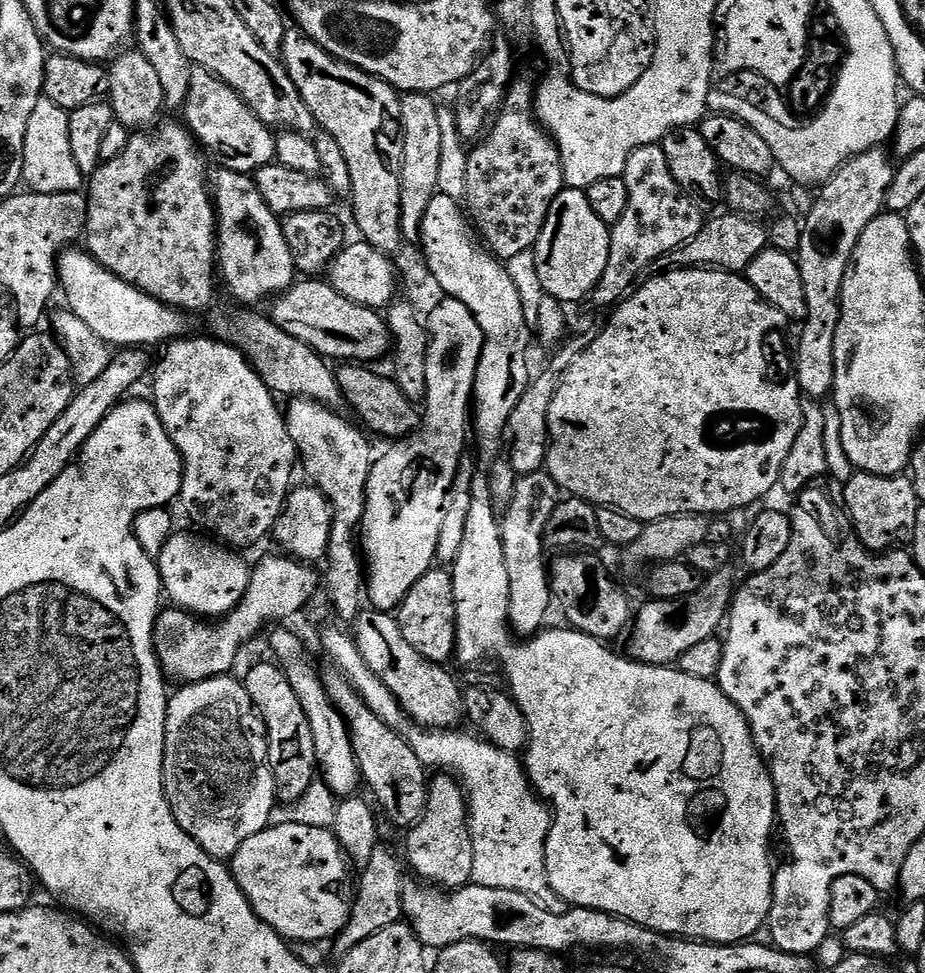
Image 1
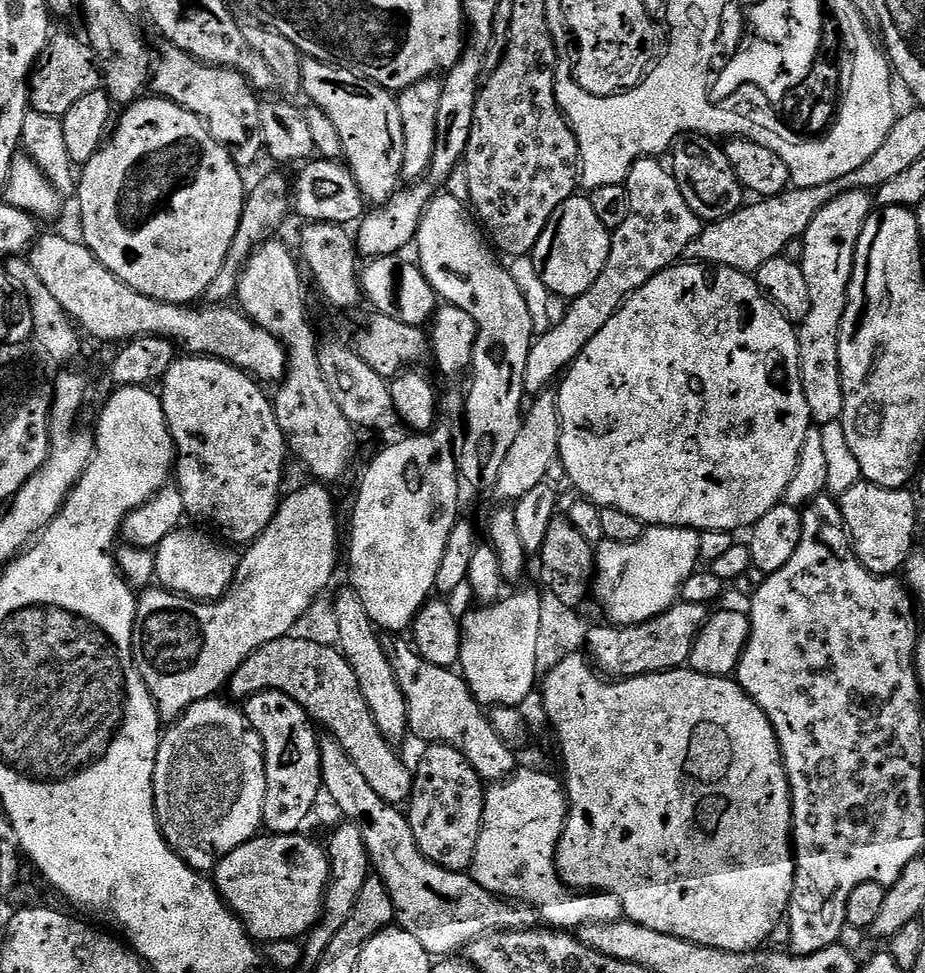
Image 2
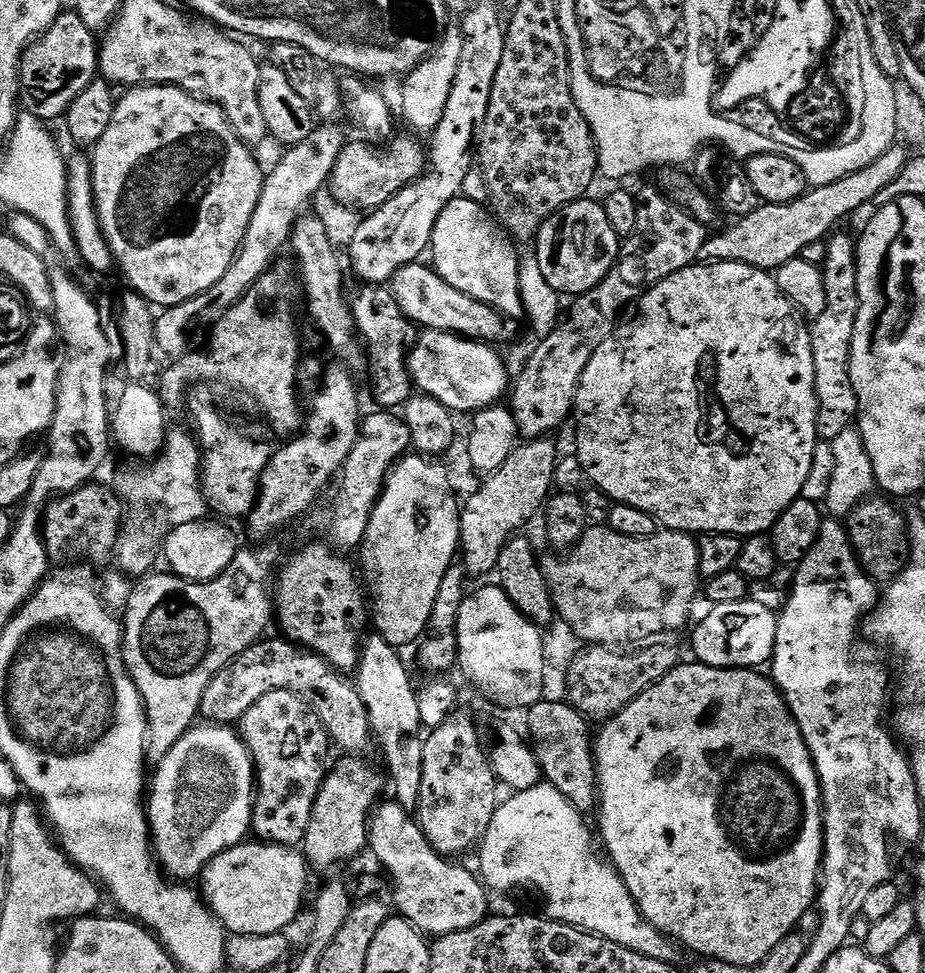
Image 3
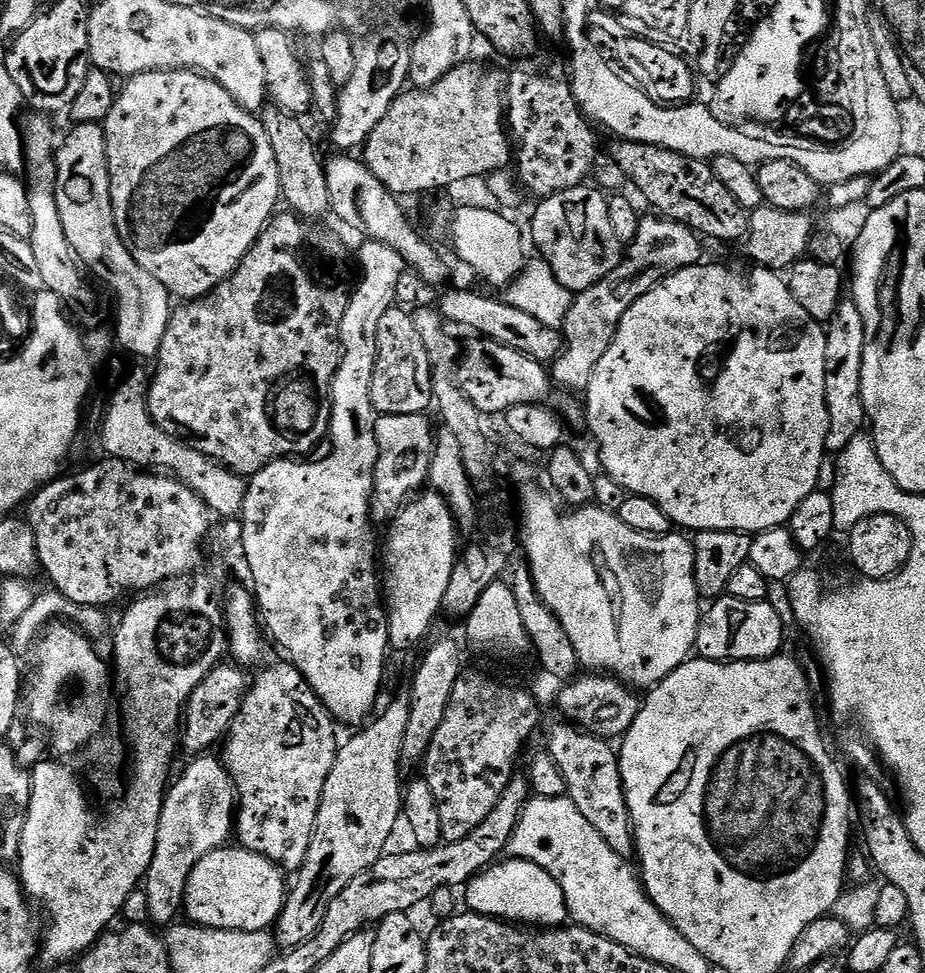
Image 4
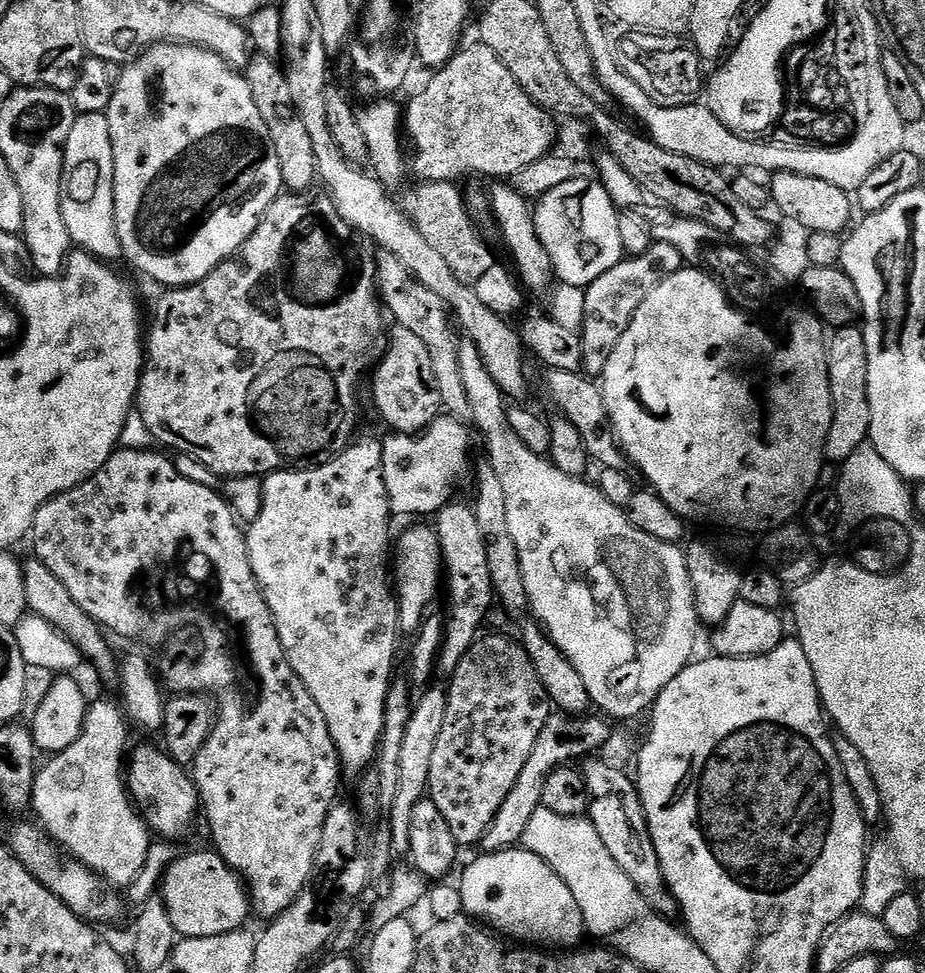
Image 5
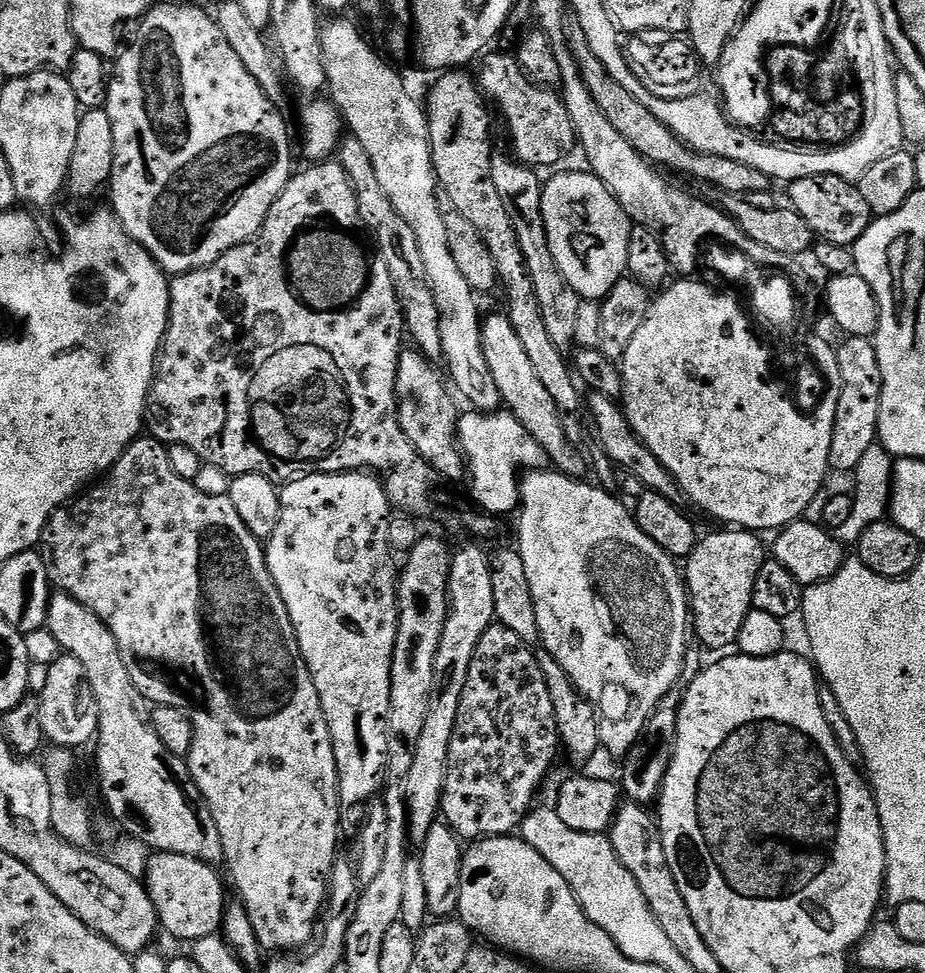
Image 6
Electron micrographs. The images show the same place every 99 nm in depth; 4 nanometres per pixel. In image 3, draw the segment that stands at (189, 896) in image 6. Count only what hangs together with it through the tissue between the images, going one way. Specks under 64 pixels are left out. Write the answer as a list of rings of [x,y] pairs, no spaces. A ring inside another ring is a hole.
[[[245,842],[228,848],[204,867],[202,899],[232,936],[283,933],[300,916],[310,869],[303,851],[287,844]]]

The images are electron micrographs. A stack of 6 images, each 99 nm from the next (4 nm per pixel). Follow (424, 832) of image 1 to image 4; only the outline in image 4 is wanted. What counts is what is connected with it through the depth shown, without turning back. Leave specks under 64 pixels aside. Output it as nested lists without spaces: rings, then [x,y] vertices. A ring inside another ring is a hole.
[[[461,672],[453,686],[453,693],[450,694],[444,721],[438,727],[422,759],[422,779],[428,783],[434,794],[443,843],[449,844],[458,842],[458,838],[466,838],[466,834],[470,834],[470,830],[479,826],[485,821],[486,814],[494,810],[498,798],[502,798],[502,790],[506,790],[517,771],[516,763],[520,760],[524,743],[535,734],[536,727],[540,724],[540,714],[542,708],[536,704],[527,687],[515,688],[512,684],[491,680],[484,672]]]

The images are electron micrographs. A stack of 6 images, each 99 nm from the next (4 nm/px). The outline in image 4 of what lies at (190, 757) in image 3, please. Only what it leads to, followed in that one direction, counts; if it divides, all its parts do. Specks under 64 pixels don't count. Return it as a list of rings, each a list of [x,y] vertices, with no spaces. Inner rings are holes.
[[[200,754],[189,759],[192,761],[188,769],[180,777],[177,775],[164,793],[154,858],[148,867],[148,875],[142,881],[142,893],[153,925],[168,926],[177,919],[176,911],[179,913],[183,909],[186,882],[194,866],[198,866],[206,854],[225,847],[233,835],[234,813],[238,807],[236,785],[232,783],[227,768],[214,757],[212,754]]]

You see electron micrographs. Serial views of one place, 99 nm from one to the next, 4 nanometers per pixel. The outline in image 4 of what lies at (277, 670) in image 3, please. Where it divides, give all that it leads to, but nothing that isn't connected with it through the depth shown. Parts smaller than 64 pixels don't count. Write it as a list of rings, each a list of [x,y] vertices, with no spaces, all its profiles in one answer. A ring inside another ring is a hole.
[[[221,662],[213,668],[212,673],[190,694],[190,698],[184,703],[182,713],[182,731],[178,740],[188,754],[208,754],[213,751],[212,747],[219,745],[227,737],[228,731],[244,701],[244,695],[250,687],[249,677],[244,677],[245,669],[232,662]]]

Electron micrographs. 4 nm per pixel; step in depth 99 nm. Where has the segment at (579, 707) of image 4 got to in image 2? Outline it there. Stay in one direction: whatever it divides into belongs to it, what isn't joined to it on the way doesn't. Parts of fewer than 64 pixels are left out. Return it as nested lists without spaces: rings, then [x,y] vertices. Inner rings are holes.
[[[677,602],[662,614],[641,624],[603,622],[597,628],[589,627],[586,652],[588,650],[587,655],[594,661],[595,667],[612,678],[670,672],[685,667],[691,661],[694,642],[709,615],[709,609],[703,604]]]

